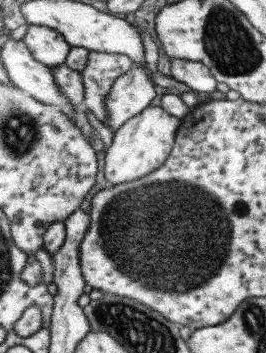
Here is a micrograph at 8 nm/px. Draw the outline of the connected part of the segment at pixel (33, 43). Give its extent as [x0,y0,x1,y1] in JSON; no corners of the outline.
[24,25,72,69]

